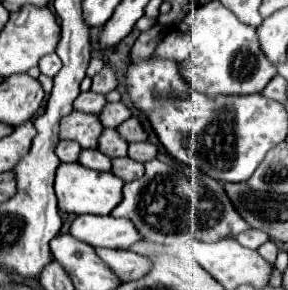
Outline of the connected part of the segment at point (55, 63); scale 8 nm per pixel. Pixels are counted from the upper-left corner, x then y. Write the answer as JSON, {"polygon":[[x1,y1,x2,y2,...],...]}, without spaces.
{"polygon":[[47,54,39,60,39,68,41,68,41,74,53,78,61,70,61,60,57,54]]}

